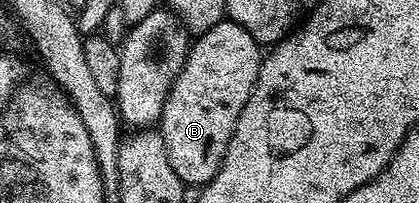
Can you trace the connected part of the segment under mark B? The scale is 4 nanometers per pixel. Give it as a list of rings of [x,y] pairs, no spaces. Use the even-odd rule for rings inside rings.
[[[230,18],[219,21],[192,41],[189,57],[171,86],[159,121],[171,170],[179,174],[186,186],[211,182],[221,168],[235,122],[239,122],[239,114],[247,106],[247,98],[251,98],[262,59],[262,45]]]

